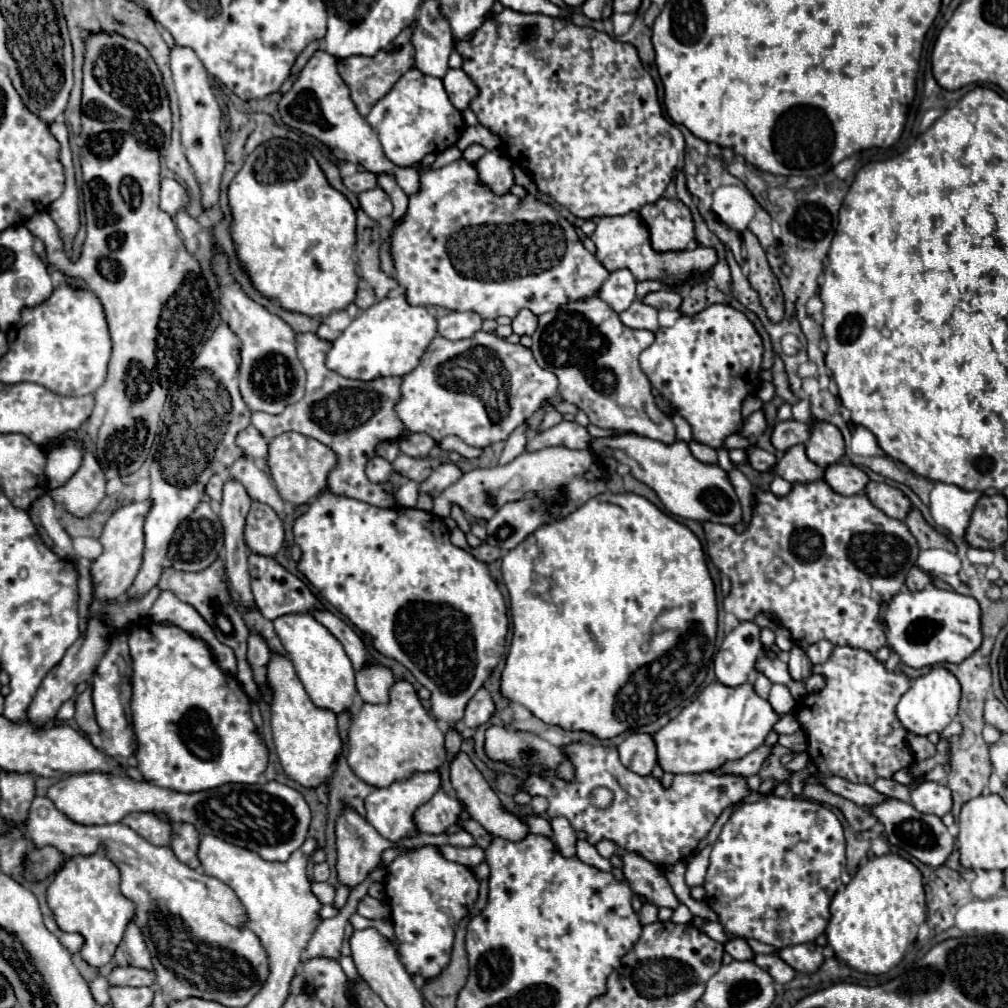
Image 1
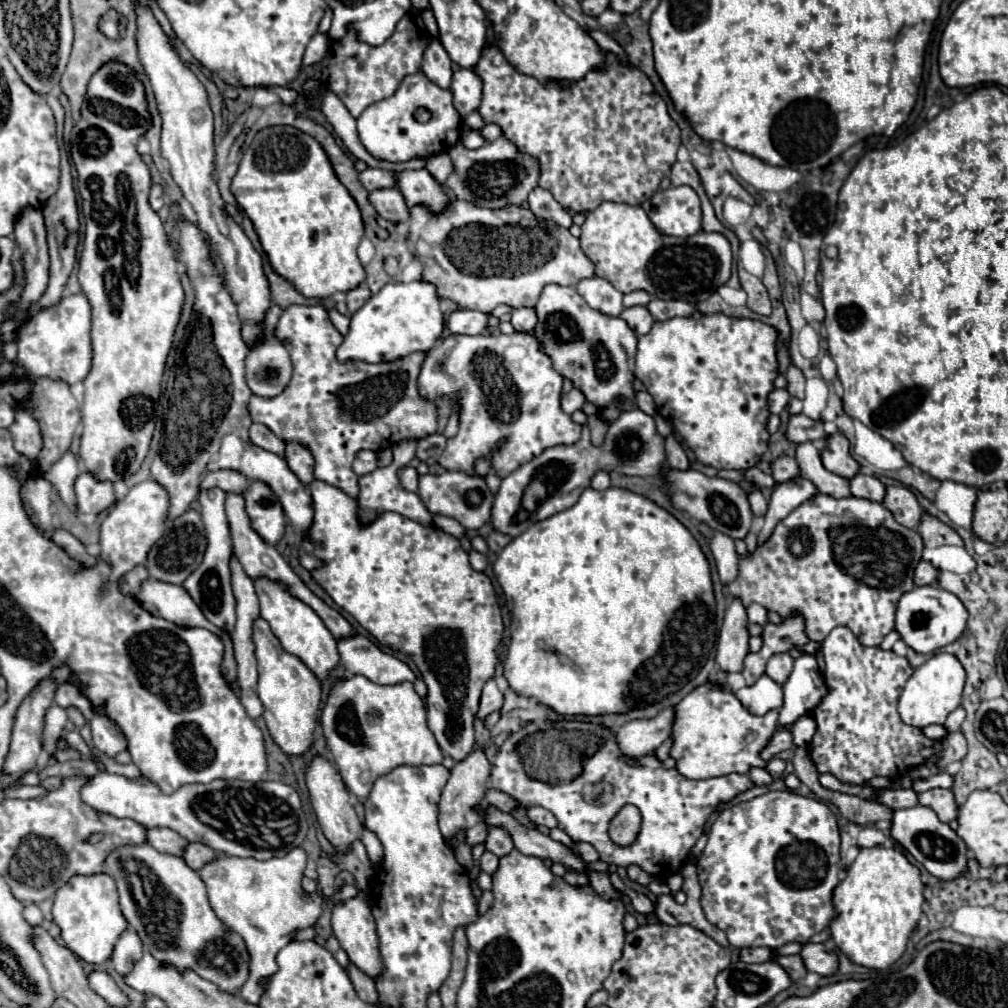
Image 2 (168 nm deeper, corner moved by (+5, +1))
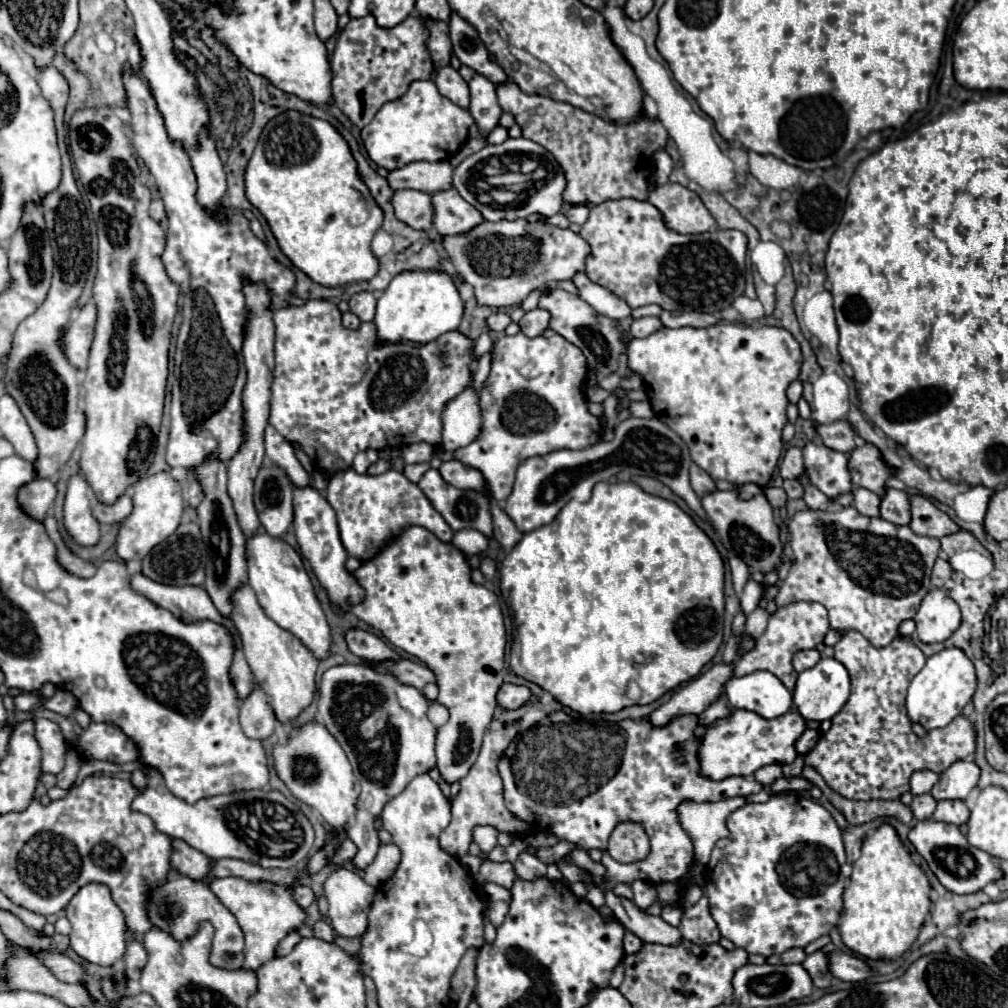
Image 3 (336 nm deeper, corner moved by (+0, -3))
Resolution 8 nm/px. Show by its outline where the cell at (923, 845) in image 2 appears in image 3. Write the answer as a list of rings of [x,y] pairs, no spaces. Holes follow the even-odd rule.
[[[926,820],[926,822],[918,822],[910,830],[908,838],[916,846],[918,854],[922,854],[926,858],[930,870],[938,876],[940,884],[954,894],[978,892],[986,884],[996,882],[1004,876],[1004,872],[996,864],[996,858],[984,850],[970,846],[966,836],[962,836],[962,832],[958,830],[958,826],[952,826],[946,822],[936,822],[936,820]]]

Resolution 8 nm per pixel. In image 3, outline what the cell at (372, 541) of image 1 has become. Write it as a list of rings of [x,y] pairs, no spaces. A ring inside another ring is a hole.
[[[408,526],[400,538],[392,538],[386,550],[378,554],[378,558],[360,566],[356,578],[366,590],[366,598],[364,602],[352,606],[352,614],[380,630],[396,648],[420,658],[436,674],[436,684],[440,688],[438,702],[450,710],[448,724],[438,728],[436,736],[436,768],[446,784],[460,782],[478,758],[482,736],[496,708],[496,692],[504,678],[502,666],[506,630],[496,594],[486,586],[478,586],[470,580],[470,566],[460,550],[456,550],[452,544],[436,540],[434,534],[420,530],[420,526]]]

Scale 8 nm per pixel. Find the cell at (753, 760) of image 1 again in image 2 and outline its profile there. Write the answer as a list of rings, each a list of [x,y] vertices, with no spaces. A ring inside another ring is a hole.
[[[777,730],[771,740],[767,742],[767,746],[761,750],[761,758],[767,762],[771,760],[773,756],[777,756],[779,752],[791,748],[791,732],[789,730]]]

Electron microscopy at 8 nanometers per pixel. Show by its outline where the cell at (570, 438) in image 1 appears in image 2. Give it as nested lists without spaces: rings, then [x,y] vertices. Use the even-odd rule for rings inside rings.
[[[515,332],[511,336],[505,336],[505,334],[479,334],[479,336],[447,336],[447,338],[441,338],[439,344],[435,348],[431,348],[427,354],[425,354],[425,360],[421,364],[421,372],[419,372],[419,378],[417,378],[417,388],[419,388],[419,394],[427,400],[437,400],[437,398],[445,398],[449,400],[451,404],[457,404],[459,406],[459,432],[455,438],[449,438],[447,440],[447,448],[443,450],[441,458],[439,458],[439,464],[447,470],[461,470],[461,472],[467,472],[467,474],[473,474],[473,462],[477,458],[481,458],[483,454],[487,452],[493,452],[491,456],[491,467],[495,469],[497,474],[501,478],[505,478],[508,474],[517,470],[519,466],[523,466],[525,462],[533,460],[535,456],[539,456],[543,450],[547,448],[553,448],[553,446],[559,446],[559,444],[575,444],[579,442],[581,438],[581,424],[575,424],[559,406],[559,394],[561,394],[561,386],[563,386],[563,376],[557,374],[551,366],[551,360],[539,350],[539,342],[535,342],[535,336],[531,334],[523,334],[523,332]],[[503,441],[502,447],[498,447],[498,443]]]

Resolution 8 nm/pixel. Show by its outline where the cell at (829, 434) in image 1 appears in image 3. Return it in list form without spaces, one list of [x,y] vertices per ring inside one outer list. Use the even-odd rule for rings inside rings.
[[[864,444],[856,448],[850,454],[848,468],[852,474],[852,482],[856,486],[868,488],[880,496],[884,496],[886,492],[886,480],[894,476],[894,468],[890,468],[882,460],[882,454],[874,444]]]

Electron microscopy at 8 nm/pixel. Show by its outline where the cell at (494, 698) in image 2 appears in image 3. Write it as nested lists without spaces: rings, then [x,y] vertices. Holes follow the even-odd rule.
[[[502,684],[498,690],[498,704],[502,704],[508,710],[514,710],[530,700],[532,692],[528,686],[518,686],[518,684]]]

